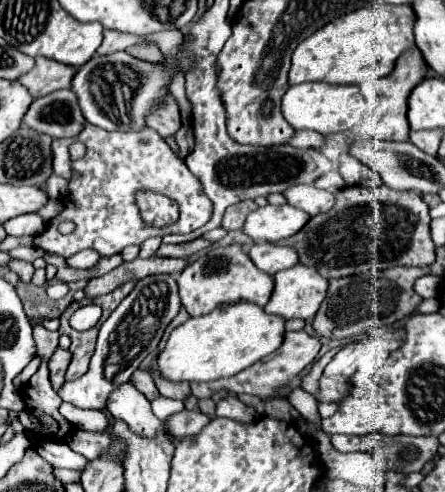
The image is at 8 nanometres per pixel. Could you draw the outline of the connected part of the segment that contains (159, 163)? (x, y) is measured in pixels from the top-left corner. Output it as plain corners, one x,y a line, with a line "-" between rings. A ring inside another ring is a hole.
86,124
84,130
74,138
52,140
52,156
54,174
68,180
68,200
64,200
64,210
52,220
48,220
44,232
34,236
36,248
56,252
64,258
84,248
92,248
100,256
114,256
120,254
126,246
132,244
140,246
144,240
152,236
162,238
166,234
190,234
210,220
212,202
202,192
200,180
186,168
182,160
174,156
164,138
158,136
158,132
154,132
148,126
138,132
106,132
102,128
-
72,142
86,144
86,154
80,160
70,158
68,148
-
72,172
80,172
82,174
80,180
72,180
-
142,188
178,200
180,204
178,222
164,230
146,228
138,214
138,208
134,206
134,192
-
62,220
72,220
76,224
74,232
60,234
58,224

